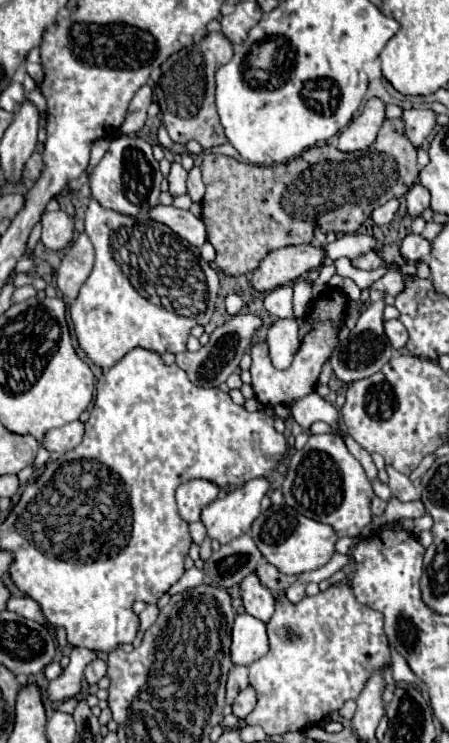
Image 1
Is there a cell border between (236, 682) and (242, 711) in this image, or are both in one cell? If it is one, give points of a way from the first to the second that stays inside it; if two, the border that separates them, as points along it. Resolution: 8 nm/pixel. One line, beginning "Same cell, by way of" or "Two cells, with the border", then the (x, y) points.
Two cells, with the border (232, 706), (233, 702), (236, 700), (236, 697), (249, 686)

